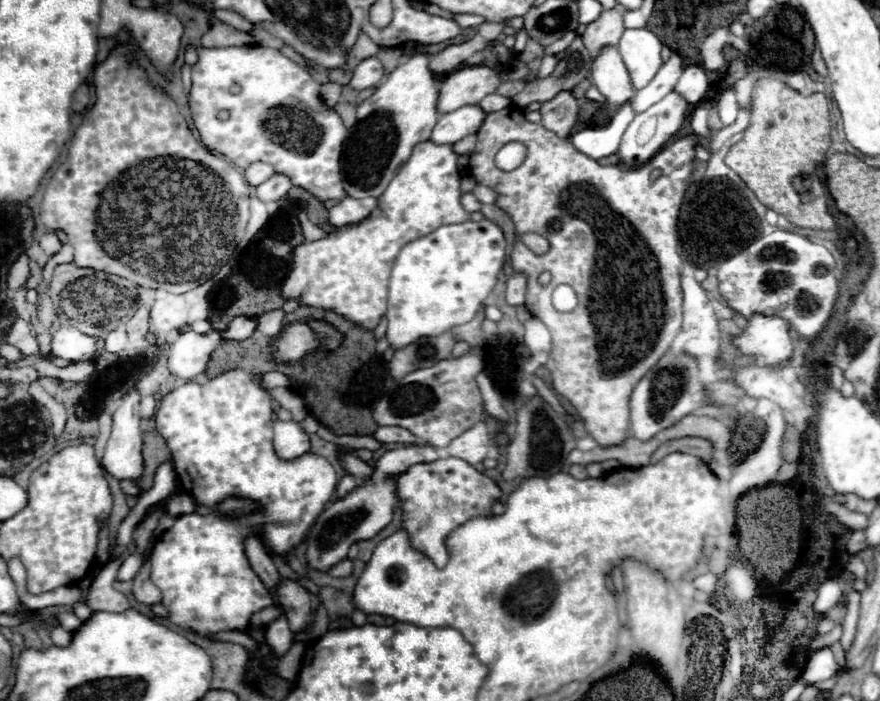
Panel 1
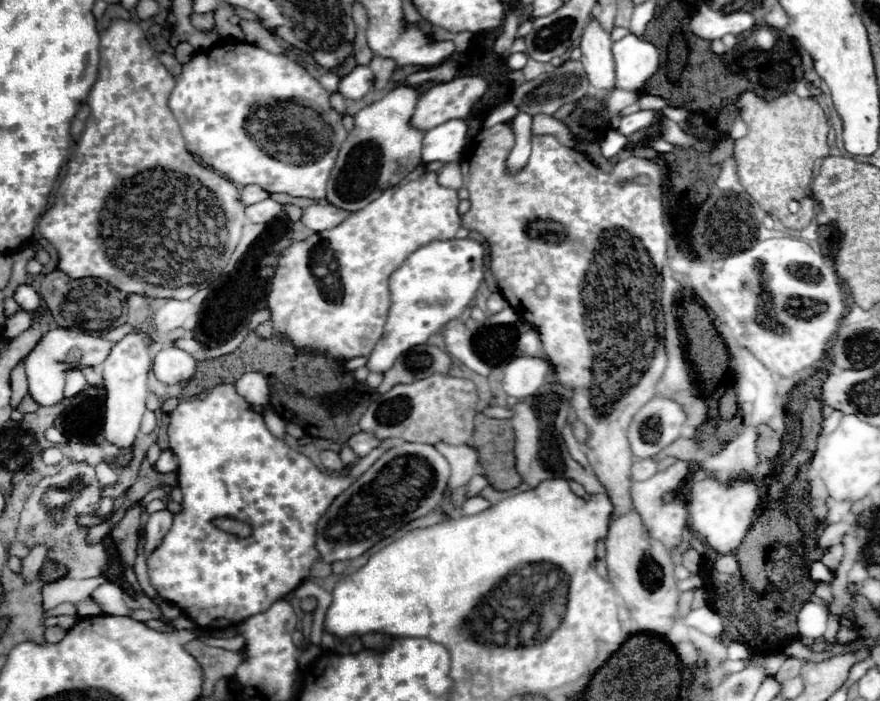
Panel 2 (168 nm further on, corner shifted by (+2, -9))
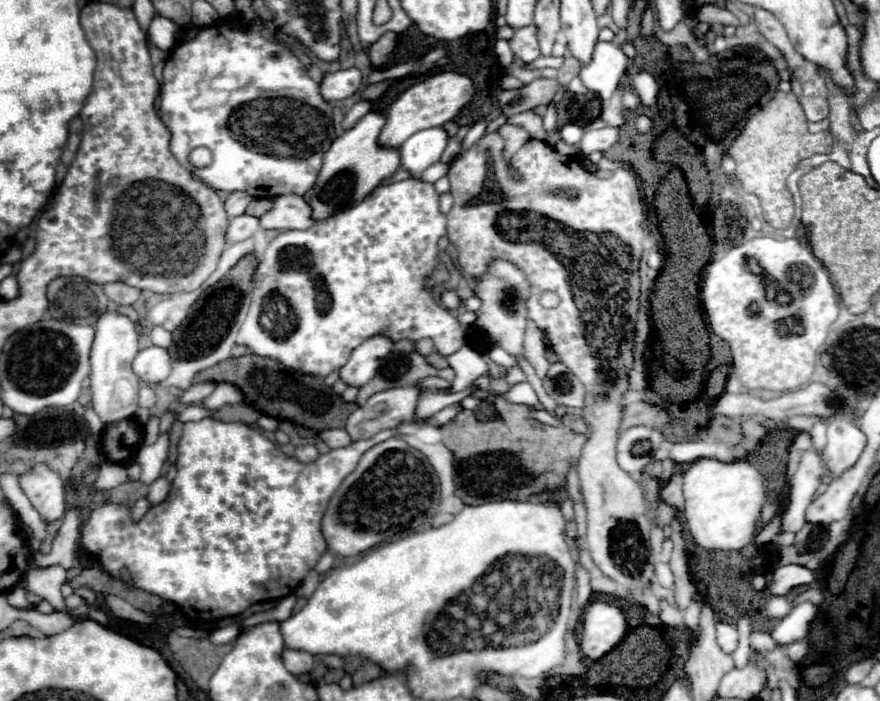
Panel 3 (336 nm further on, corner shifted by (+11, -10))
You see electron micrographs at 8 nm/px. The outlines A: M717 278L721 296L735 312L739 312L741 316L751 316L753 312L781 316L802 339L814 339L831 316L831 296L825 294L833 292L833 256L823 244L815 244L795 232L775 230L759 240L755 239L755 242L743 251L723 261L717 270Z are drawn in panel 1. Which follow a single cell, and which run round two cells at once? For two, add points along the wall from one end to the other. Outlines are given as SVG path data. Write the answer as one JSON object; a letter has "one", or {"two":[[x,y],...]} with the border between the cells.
{"A":"one"}

